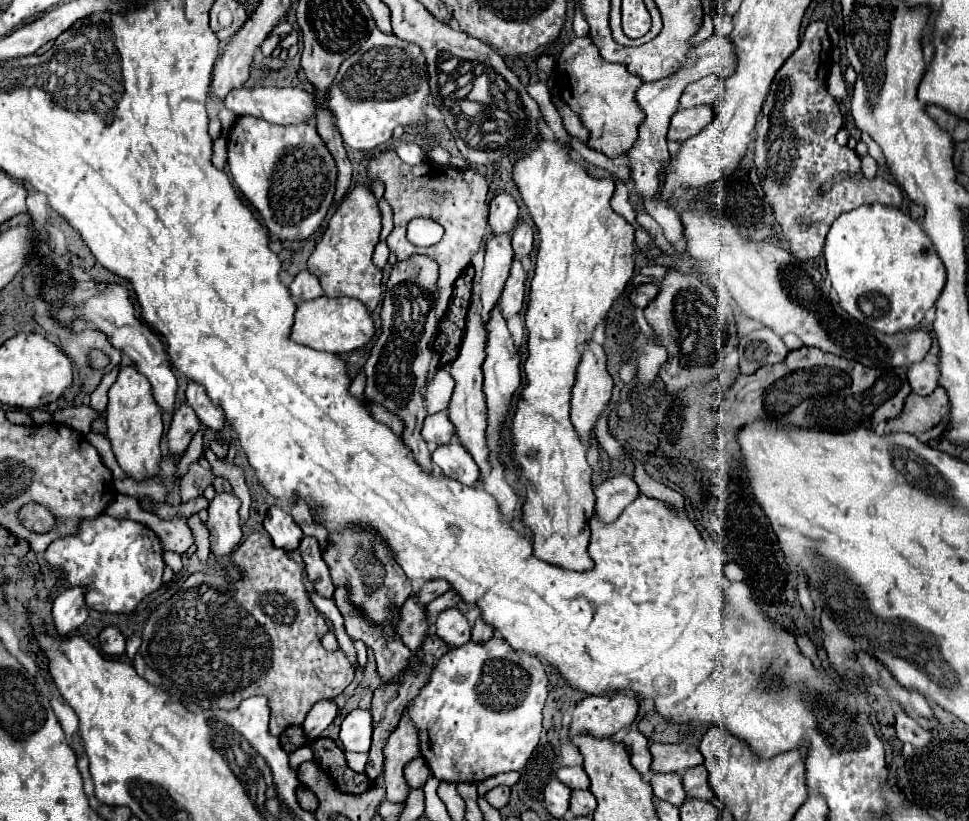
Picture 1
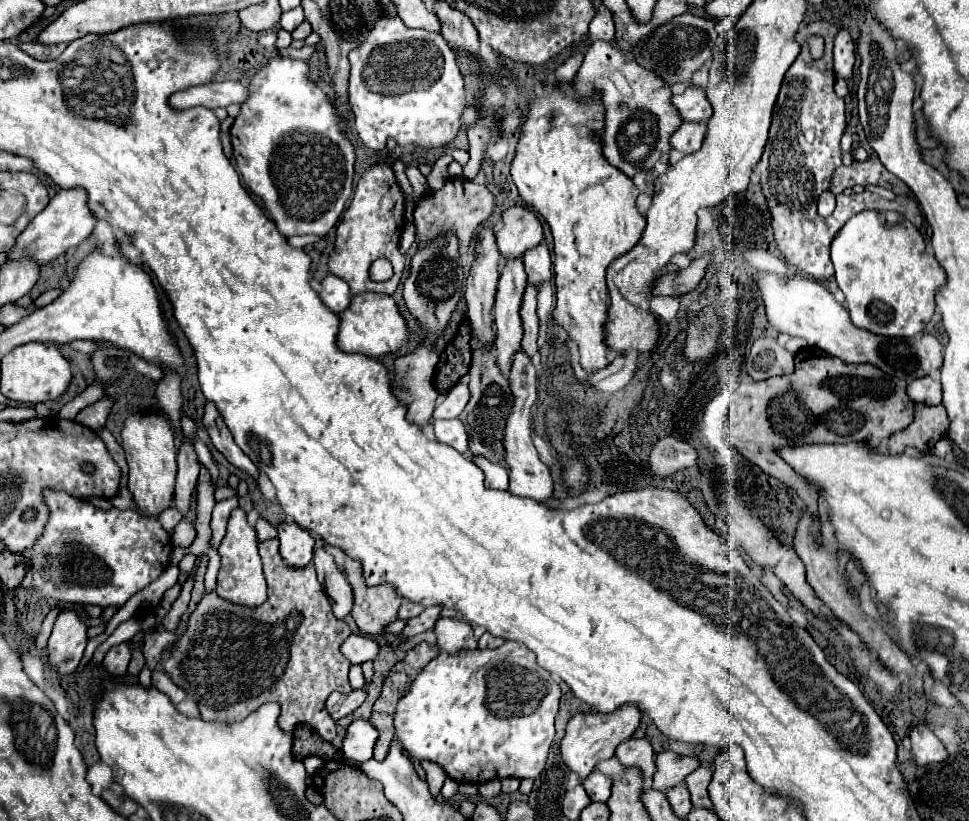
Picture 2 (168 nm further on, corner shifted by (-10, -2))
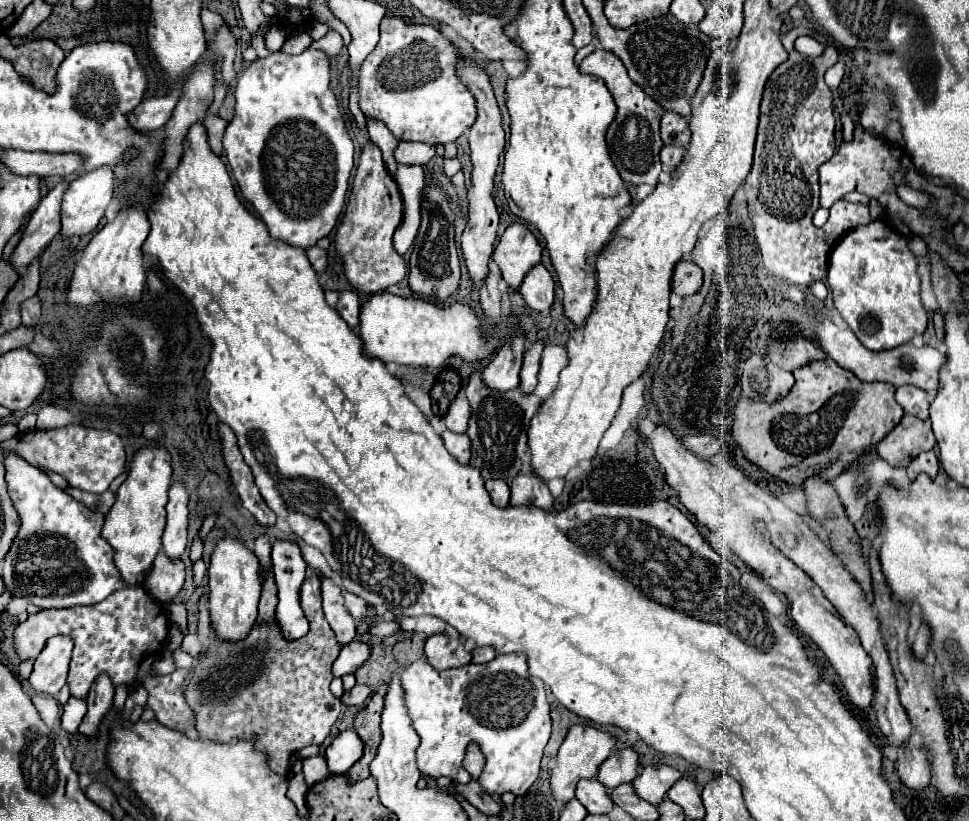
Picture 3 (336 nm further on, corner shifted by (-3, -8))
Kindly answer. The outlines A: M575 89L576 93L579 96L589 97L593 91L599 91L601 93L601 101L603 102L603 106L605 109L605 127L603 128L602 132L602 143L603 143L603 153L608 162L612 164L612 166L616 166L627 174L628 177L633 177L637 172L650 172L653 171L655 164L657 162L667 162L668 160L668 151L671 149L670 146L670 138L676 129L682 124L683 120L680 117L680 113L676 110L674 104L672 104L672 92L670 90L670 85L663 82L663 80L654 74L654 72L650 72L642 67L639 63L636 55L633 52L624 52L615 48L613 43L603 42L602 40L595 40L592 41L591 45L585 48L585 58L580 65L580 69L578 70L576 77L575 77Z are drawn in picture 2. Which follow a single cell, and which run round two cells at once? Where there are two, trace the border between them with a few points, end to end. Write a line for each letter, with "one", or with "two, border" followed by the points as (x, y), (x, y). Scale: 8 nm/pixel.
A: one

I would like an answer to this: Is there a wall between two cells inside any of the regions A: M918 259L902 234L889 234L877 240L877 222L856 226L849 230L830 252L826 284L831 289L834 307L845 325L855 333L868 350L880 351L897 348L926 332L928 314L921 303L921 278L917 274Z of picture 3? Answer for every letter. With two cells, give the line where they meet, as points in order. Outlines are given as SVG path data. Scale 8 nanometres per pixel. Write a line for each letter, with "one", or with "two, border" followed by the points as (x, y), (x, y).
A: one

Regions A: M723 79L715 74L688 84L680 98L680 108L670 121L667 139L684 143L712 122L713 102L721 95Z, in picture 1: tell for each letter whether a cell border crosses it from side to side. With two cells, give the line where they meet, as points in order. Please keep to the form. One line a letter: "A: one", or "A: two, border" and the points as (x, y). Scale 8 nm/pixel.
A: two, border (711, 105), (700, 104), (680, 108)

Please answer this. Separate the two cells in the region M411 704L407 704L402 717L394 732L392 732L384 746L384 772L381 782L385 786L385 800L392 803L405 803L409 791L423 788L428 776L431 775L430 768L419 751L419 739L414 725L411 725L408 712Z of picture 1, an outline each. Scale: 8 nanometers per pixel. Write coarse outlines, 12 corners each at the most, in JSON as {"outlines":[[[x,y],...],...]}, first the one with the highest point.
{"outlines":[[[407,704],[384,746],[385,800],[405,803],[405,764],[421,756]],[[422,756],[405,764],[409,791],[423,788],[430,768]]]}

